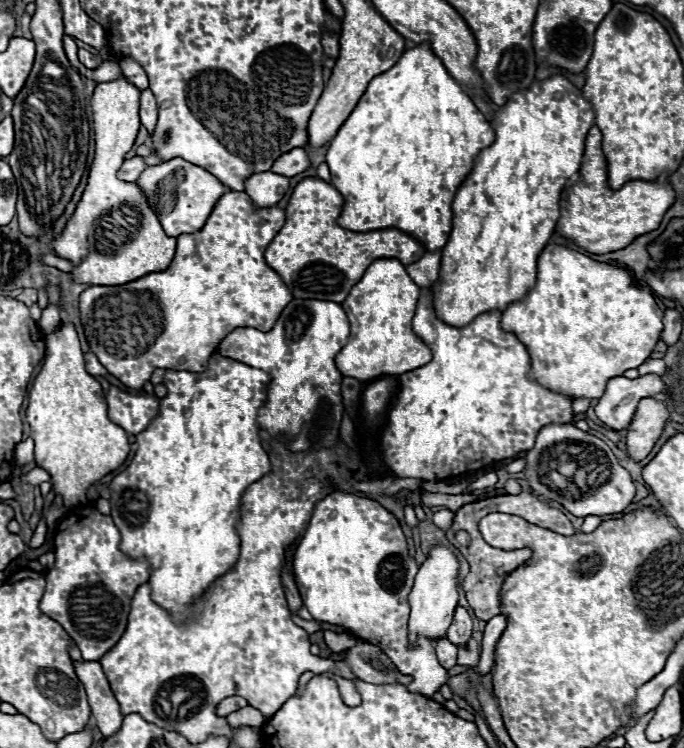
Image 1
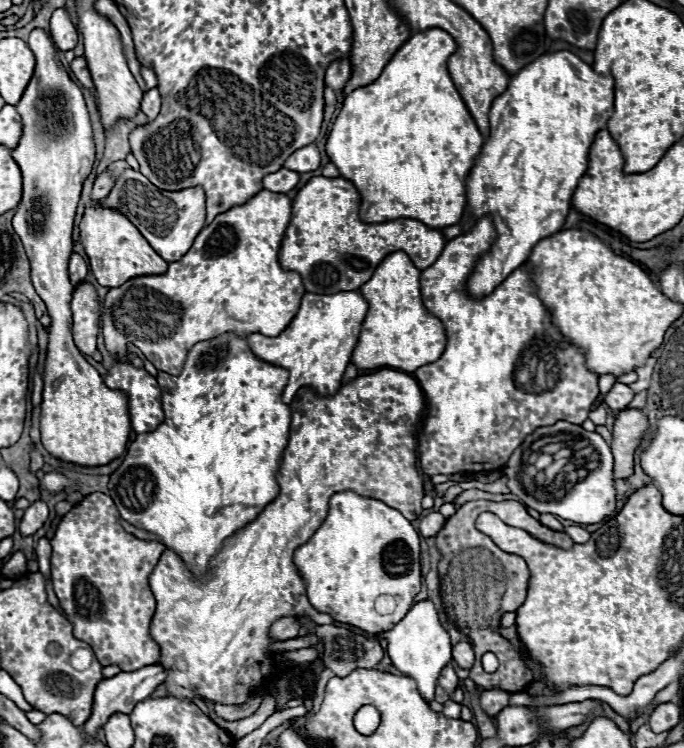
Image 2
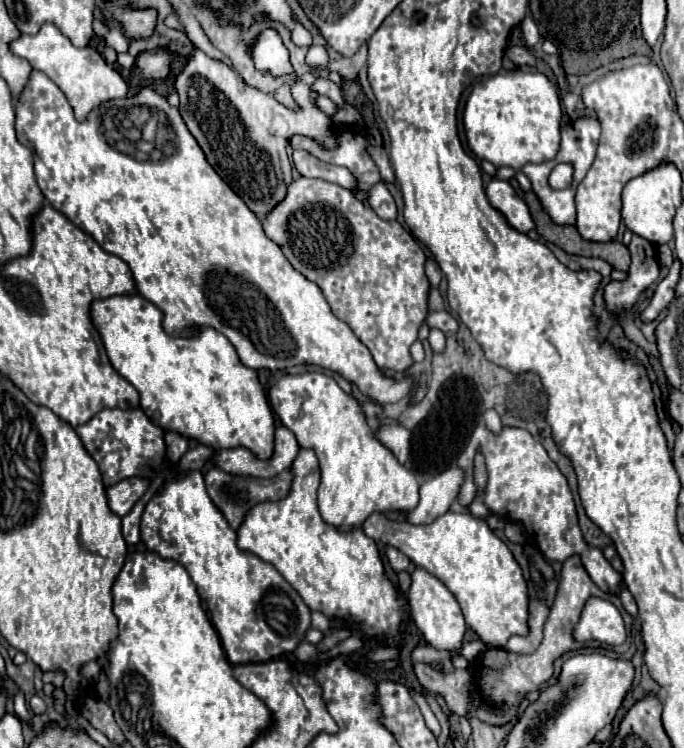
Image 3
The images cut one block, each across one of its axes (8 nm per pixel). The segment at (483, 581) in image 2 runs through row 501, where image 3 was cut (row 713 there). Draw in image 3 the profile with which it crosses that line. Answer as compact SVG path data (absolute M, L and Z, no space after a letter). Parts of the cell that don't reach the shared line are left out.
M570 556L564 562L564 566L562 566L562 578L560 578L560 584L558 584L556 600L554 600L554 604L550 608L550 616L548 616L546 626L544 626L544 640L536 648L536 652L522 656L522 654L512 654L512 652L506 652L506 650L490 648L478 660L474 660L474 674L476 674L478 684L482 686L482 694L486 698L484 702L486 704L502 704L504 706L504 716L494 716L494 714L488 714L488 712L476 712L476 716L480 716L482 720L486 720L490 724L508 722L514 716L514 710L516 710L518 702L524 698L524 694L530 692L530 690L538 690L540 684L550 680L554 660L558 656L562 656L564 652L568 652L568 650L578 650L578 648L584 646L582 642L574 640L572 632L574 632L574 628L576 628L576 624L580 620L580 614L582 614L582 608L584 608L586 600L592 596L609 599L621 612L628 633L631 631L633 618L623 609L620 599L614 595L612 599L610 594L604 594L590 580L580 556Z

